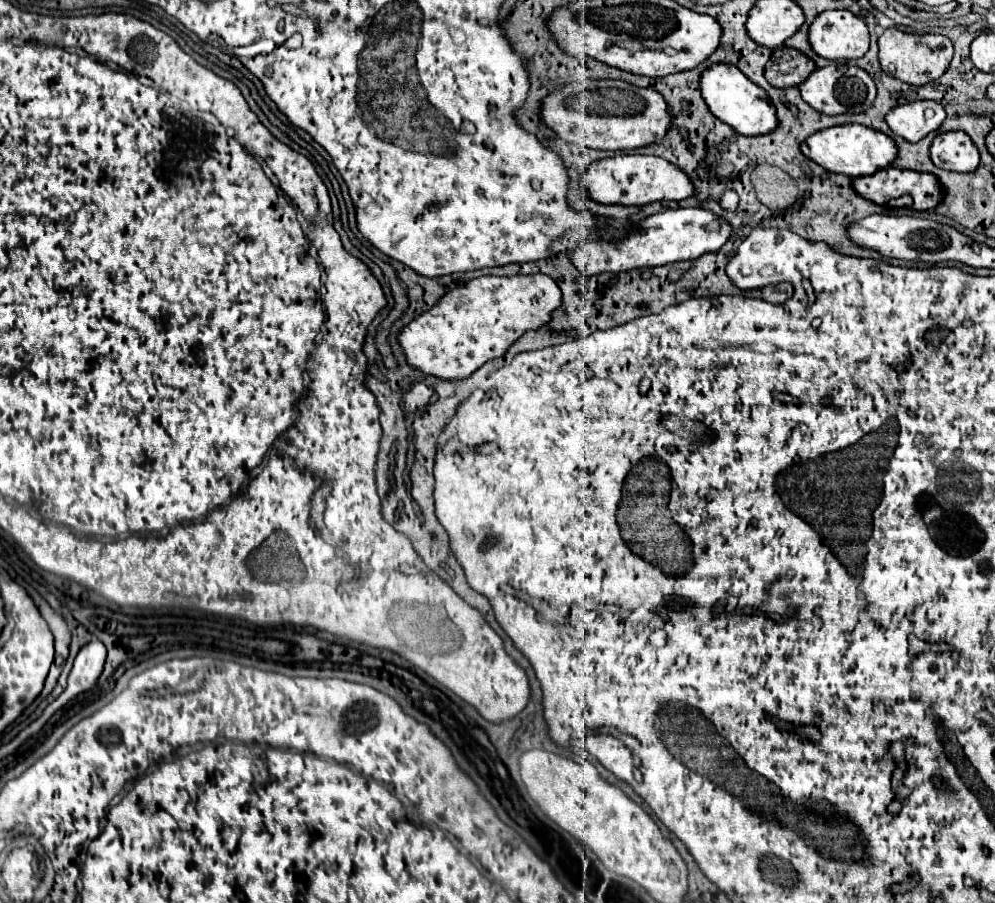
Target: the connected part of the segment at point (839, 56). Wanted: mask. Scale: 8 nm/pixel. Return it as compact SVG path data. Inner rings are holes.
M827 10L809 26L809 42L827 60L857 60L869 50L869 30L847 10Z

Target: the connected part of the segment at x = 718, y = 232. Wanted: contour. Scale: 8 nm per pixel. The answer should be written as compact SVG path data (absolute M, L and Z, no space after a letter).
M679 208L665 210L643 220L639 228L631 232L629 238L621 242L587 240L573 252L575 266L585 274L593 276L599 272L625 272L643 266L663 266L681 260L695 260L703 254L717 252L725 242L733 238L733 228L723 216L713 214L705 208Z

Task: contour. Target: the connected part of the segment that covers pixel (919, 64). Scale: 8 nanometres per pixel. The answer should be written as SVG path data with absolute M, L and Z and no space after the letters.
M887 28L881 36L879 36L879 62L883 66L883 70L887 72L889 66L895 66L895 78L913 84L913 86L921 86L921 84L929 84L937 78L941 78L945 74L945 70L949 68L949 62L953 58L953 44L947 36L941 34L907 34L901 32L897 28Z

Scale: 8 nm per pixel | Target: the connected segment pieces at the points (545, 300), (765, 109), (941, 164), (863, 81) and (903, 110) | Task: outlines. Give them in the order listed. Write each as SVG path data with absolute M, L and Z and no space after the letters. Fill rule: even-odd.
M545 274L475 278L463 288L447 292L437 306L405 326L399 334L399 342L413 368L437 378L459 380L471 376L487 360L503 356L507 348L523 336L523 332L547 324L551 320L551 312L559 306L561 290Z
M717 64L711 66L701 76L701 94L709 106L709 110L725 124L729 124L735 132L743 136L765 136L779 128L779 118L775 112L773 102L769 100L767 92L757 84L749 82L735 66Z
M965 132L937 134L931 144L931 160L937 168L953 172L973 172L979 166L979 150Z
M829 64L825 68L817 68L801 86L801 98L815 110L827 116L837 116L837 114L853 114L853 112L867 112L875 98L877 98L877 88L873 78L861 70L859 66L849 66L843 64Z
M915 100L893 108L885 120L897 136L903 136L909 142L919 142L929 132L939 130L945 118L945 108L939 102Z

